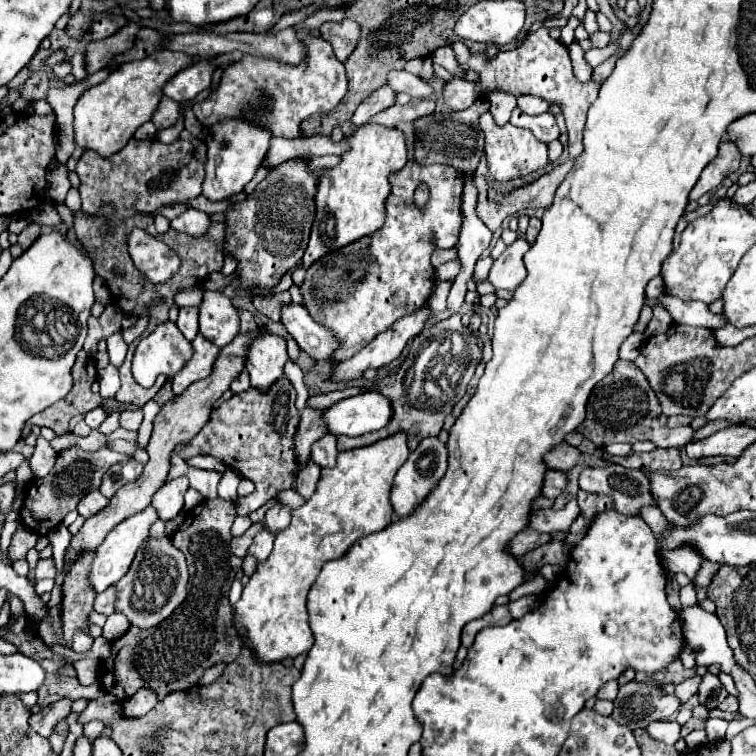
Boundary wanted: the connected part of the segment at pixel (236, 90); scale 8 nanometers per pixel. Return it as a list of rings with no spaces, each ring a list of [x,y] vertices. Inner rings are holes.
[[[318,38],[304,40],[308,58],[298,66],[286,66],[278,60],[242,56],[230,64],[216,92],[204,102],[194,104],[194,114],[204,126],[212,126],[224,118],[248,118],[272,132],[272,136],[298,138],[300,122],[312,114],[328,114],[346,94],[344,64],[336,60],[332,46]]]

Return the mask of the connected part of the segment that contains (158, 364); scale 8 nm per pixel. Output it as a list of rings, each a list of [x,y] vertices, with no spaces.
[[[164,322],[148,338],[140,340],[132,358],[134,380],[150,388],[160,374],[172,378],[192,358],[192,352],[192,344],[186,342],[176,324]]]

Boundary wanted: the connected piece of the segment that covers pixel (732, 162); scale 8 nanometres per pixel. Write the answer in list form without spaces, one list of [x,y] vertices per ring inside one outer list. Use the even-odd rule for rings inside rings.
[[[722,140],[720,146],[718,146],[716,158],[702,170],[702,174],[700,174],[700,178],[698,178],[698,182],[692,188],[688,198],[690,200],[698,200],[702,194],[714,190],[716,186],[720,186],[720,182],[728,174],[736,172],[738,166],[740,166],[740,152],[738,152],[738,148],[732,142]]]

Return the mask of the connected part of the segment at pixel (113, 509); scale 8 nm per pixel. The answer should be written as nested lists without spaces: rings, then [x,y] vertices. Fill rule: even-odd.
[[[238,334],[228,346],[224,346],[224,348],[220,350],[220,354],[218,354],[218,358],[216,358],[216,362],[214,362],[214,370],[210,372],[208,378],[194,382],[194,384],[192,384],[190,388],[186,388],[180,396],[174,396],[170,402],[166,402],[166,404],[162,406],[162,410],[160,410],[158,416],[154,418],[154,432],[152,432],[150,444],[148,444],[148,448],[146,448],[150,460],[146,462],[142,476],[140,476],[136,482],[132,482],[132,484],[128,484],[128,486],[122,486],[122,488],[118,490],[118,494],[110,500],[110,504],[108,504],[100,514],[88,518],[88,520],[82,524],[82,528],[78,530],[78,534],[72,536],[70,546],[66,548],[66,554],[64,554],[64,570],[62,570],[62,576],[55,579],[54,588],[51,591],[51,598],[47,603],[48,608],[61,604],[62,584],[66,574],[68,574],[68,570],[70,570],[70,566],[74,564],[74,560],[80,558],[80,554],[84,554],[84,552],[96,550],[96,548],[104,542],[106,534],[108,534],[116,524],[120,524],[122,520],[126,520],[126,518],[138,514],[140,510],[144,510],[144,508],[150,504],[154,492],[156,492],[160,486],[164,486],[164,482],[166,482],[166,478],[168,478],[168,470],[170,470],[170,452],[174,452],[174,446],[176,446],[176,444],[192,440],[192,438],[198,434],[198,430],[202,430],[202,426],[208,422],[210,412],[212,412],[212,404],[230,388],[232,380],[244,370],[244,362],[246,362],[246,356],[248,356],[248,348],[250,348],[250,342],[252,342],[254,338],[256,338],[256,336]]]

